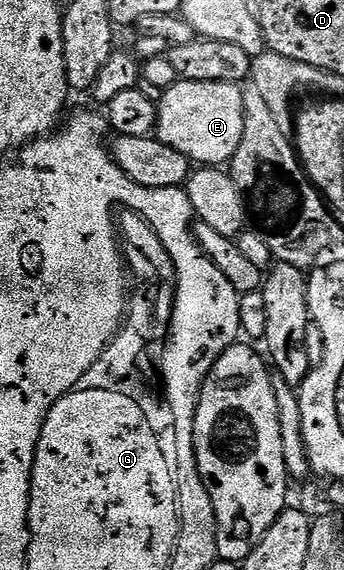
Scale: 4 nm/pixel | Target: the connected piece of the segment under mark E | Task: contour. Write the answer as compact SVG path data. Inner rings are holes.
M177 79L175 84L164 89L164 97L156 110L157 140L166 142L166 146L174 146L174 150L186 154L186 158L196 166L224 166L231 161L238 150L238 142L242 142L244 129L244 88L238 84L226 82L190 82Z

